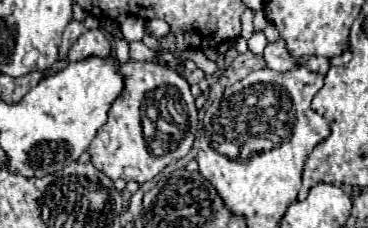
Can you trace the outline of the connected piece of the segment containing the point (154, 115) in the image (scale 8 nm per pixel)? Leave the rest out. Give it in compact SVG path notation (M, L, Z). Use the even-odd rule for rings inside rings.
M132 59L118 63L118 71L124 77L124 93L120 93L112 103L108 121L98 129L88 153L92 165L112 181L124 179L144 183L190 151L196 135L198 113L188 81L176 71L152 61Z

